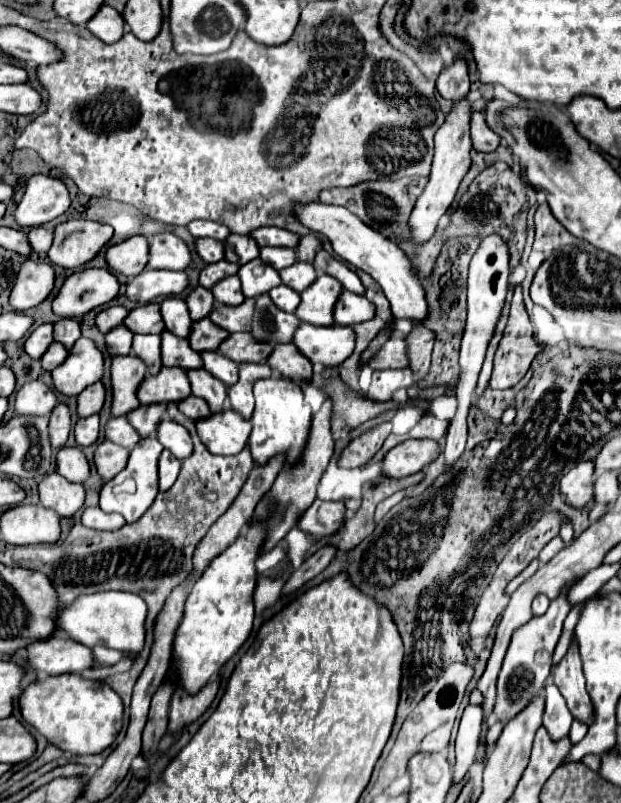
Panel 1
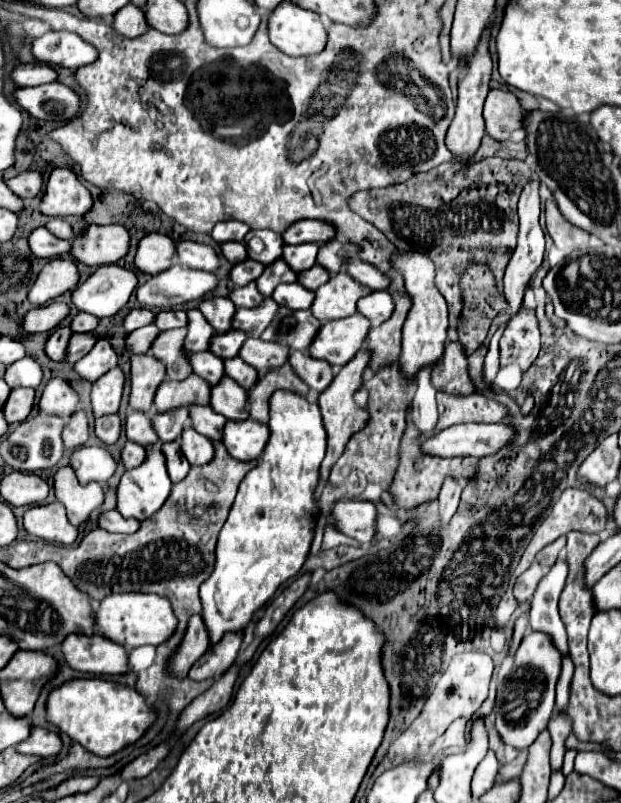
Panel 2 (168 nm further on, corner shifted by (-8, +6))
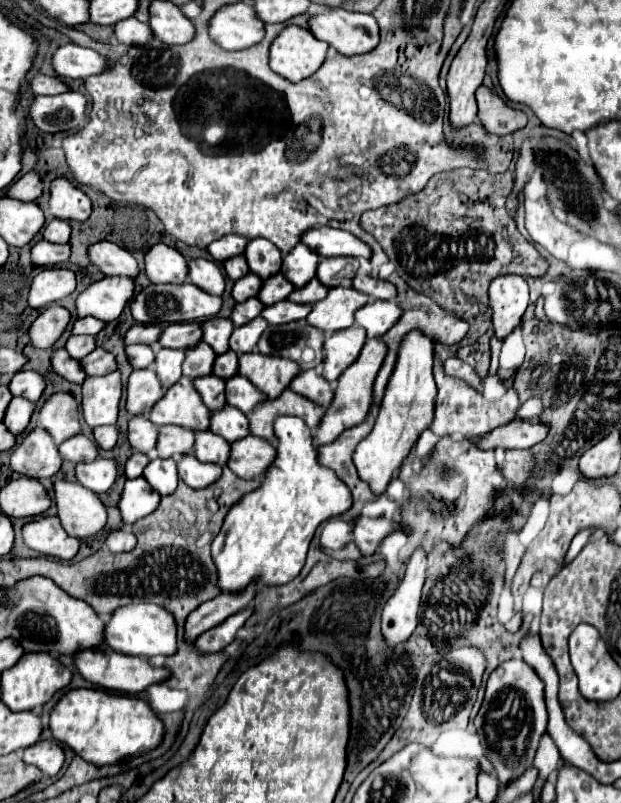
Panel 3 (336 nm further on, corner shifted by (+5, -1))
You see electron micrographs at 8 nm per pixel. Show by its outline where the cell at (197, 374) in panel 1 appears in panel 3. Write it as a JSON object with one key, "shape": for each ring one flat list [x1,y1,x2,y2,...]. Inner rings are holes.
{"shape":[[226,403,222,409,212,411,210,429,212,429,212,433,216,433,232,443,232,441,248,435,248,419,240,409]]}

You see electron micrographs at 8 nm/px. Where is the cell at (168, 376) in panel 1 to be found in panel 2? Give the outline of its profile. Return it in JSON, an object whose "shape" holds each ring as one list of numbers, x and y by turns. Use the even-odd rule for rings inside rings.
{"shape":[[191,374,187,380,181,380,181,382,165,380,157,388,155,408,157,412,169,412,169,410,175,410,181,406,193,406,193,404,207,406,209,390,211,386,203,378,197,378,197,374]]}

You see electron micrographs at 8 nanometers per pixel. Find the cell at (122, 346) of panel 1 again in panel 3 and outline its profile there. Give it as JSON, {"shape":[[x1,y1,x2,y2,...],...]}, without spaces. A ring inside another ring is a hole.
{"shape":[[128,345,126,357,134,369,146,369,154,361,154,349,150,345]]}

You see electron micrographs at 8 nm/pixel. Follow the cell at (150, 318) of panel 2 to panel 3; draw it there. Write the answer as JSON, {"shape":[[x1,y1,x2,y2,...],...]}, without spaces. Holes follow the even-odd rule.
{"shape":[[132,325,126,335,124,335,124,345,132,345,132,343,146,343,146,345,154,345,158,341,158,335,162,333,160,327,156,325]]}

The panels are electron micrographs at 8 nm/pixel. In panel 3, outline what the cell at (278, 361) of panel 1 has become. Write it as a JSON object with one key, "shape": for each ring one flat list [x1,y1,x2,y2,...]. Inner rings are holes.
{"shape":[[314,369,308,371,300,371,288,385,294,393,300,393,304,397,308,397,310,401,314,401,316,405,320,405,322,409,326,409,332,401,332,387,330,383,316,373]]}

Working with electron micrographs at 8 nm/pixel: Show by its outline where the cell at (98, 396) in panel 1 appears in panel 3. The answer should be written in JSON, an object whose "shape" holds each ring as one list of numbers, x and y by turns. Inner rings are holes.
{"shape":[[112,371,102,377,86,377,82,383,84,421,94,429,98,425,114,425,118,403,122,397,120,373]]}

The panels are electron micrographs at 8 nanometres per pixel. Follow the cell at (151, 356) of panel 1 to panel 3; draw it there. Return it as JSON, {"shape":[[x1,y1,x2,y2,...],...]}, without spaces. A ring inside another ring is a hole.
{"shape":[[164,347,158,349,152,367,164,389,170,389,182,377,182,369,180,369,182,361,184,361,184,353,180,353,180,349,164,349]]}

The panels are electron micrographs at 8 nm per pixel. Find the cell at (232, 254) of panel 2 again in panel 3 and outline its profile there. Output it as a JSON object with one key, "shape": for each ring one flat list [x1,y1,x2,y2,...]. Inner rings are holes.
{"shape":[[244,255,230,257,230,259,222,261,222,265,224,265,224,271,226,271,226,275,228,275,232,281,240,279,244,273,248,273,248,271,250,271,250,269,248,269,248,263,244,261]]}

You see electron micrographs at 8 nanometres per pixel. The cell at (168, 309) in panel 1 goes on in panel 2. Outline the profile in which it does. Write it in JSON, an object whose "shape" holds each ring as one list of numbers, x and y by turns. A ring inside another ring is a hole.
{"shape":[[189,310,187,318,189,318,189,324,187,324,189,334,185,338,185,348,189,352,209,350,209,338,213,338,213,334,215,334,213,326,209,326,209,322,205,322,205,318,199,310]]}

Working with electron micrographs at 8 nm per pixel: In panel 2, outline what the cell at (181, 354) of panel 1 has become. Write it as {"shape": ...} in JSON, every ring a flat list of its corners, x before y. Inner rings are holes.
{"shape":[[199,352,199,354,189,354,189,362,193,366,193,372,201,378,205,378,211,386,215,386,223,374,225,374,225,366,223,366,223,360,217,358,215,354,211,352]]}

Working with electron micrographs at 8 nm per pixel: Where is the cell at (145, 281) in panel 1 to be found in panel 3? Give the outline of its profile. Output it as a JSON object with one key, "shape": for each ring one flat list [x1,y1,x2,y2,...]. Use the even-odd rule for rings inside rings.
{"shape":[[160,283,160,285,148,285,144,287,134,299,130,301,132,317,138,323,144,325,160,325,166,327,170,323,182,323,182,321,204,321,208,317,216,317,220,311,222,299,218,295,210,295,204,289,196,287,194,283]]}

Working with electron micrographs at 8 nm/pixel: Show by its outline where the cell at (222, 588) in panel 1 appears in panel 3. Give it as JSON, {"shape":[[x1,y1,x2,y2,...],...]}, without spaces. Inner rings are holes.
{"shape":[[280,415,274,421,274,437,276,437,276,459,274,463,266,469,262,483,258,489,246,493,240,497,228,511,224,525,220,529,218,539,222,537,222,547,218,551,212,551,212,559,218,571,218,587,222,593,238,593,246,589,252,579,256,579,262,585,284,585,290,583,302,569,308,545,314,537,316,527,350,509,350,493,348,487,330,473,330,469,324,469,316,461,316,449,312,445,312,435,308,425,300,417,292,415]]}

